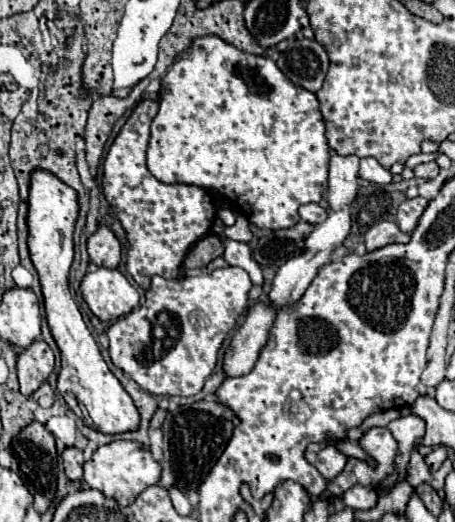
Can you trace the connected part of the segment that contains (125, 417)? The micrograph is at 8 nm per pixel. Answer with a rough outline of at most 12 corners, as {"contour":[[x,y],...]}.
{"contour":[[30,173],[28,251],[60,349],[58,393],[102,433],[138,409],[68,287],[78,193]]}

